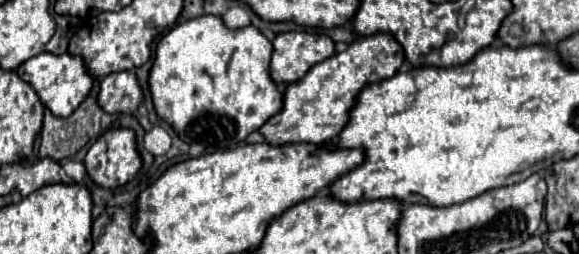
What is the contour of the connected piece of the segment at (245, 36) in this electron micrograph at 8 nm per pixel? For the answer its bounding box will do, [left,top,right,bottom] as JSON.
[149,16,283,152]

